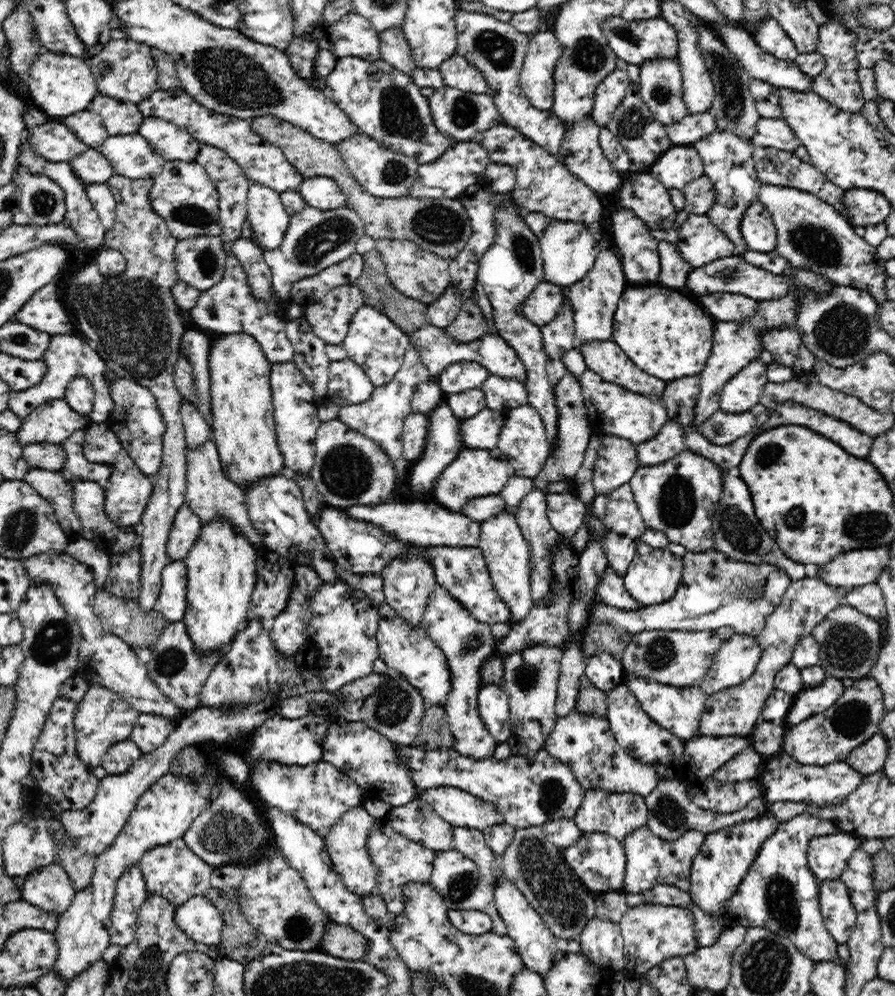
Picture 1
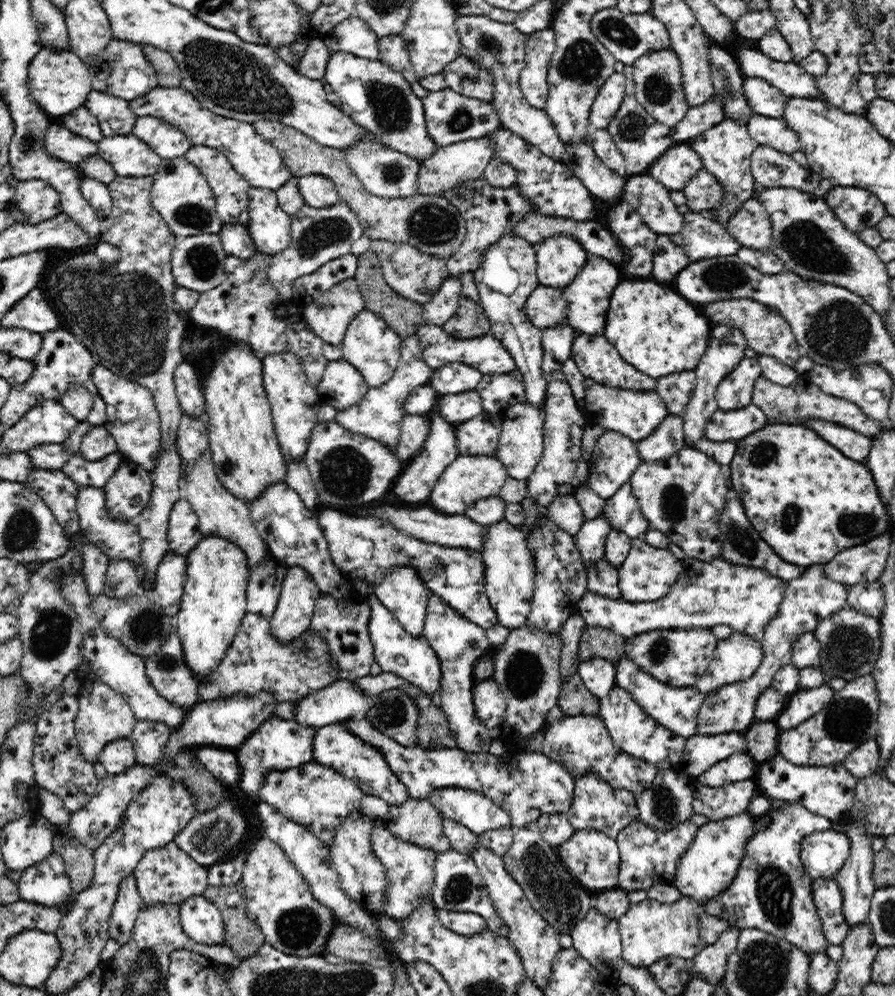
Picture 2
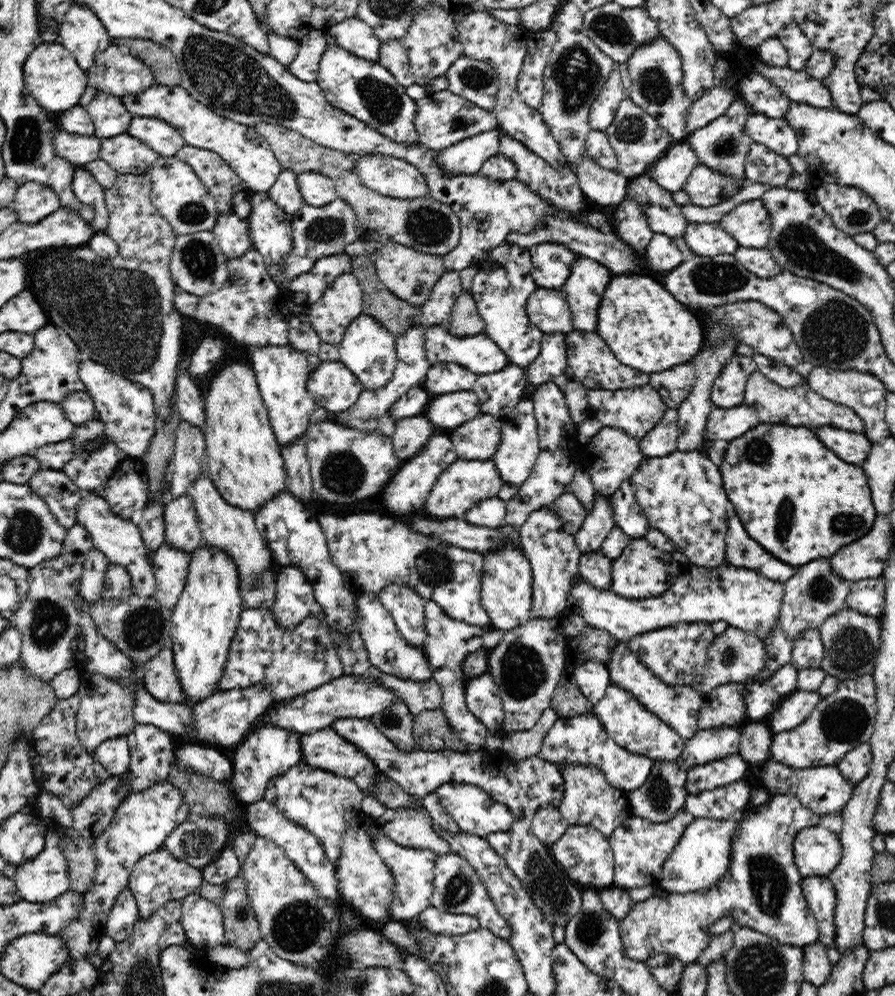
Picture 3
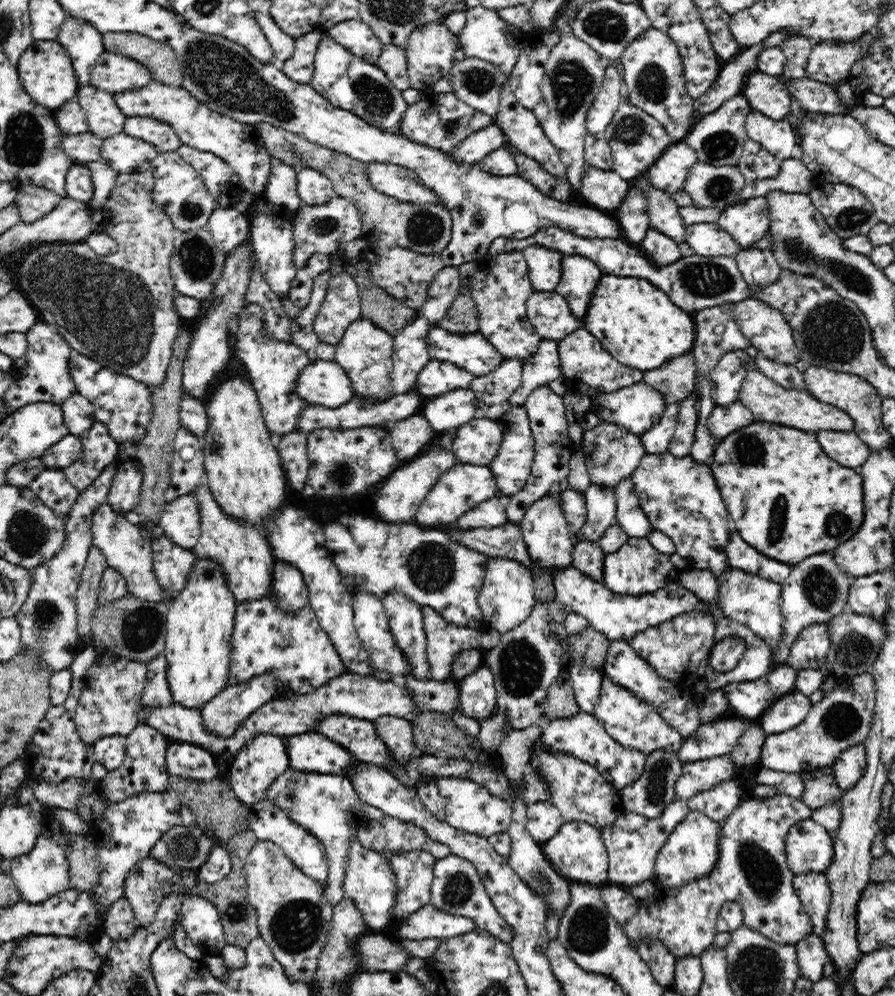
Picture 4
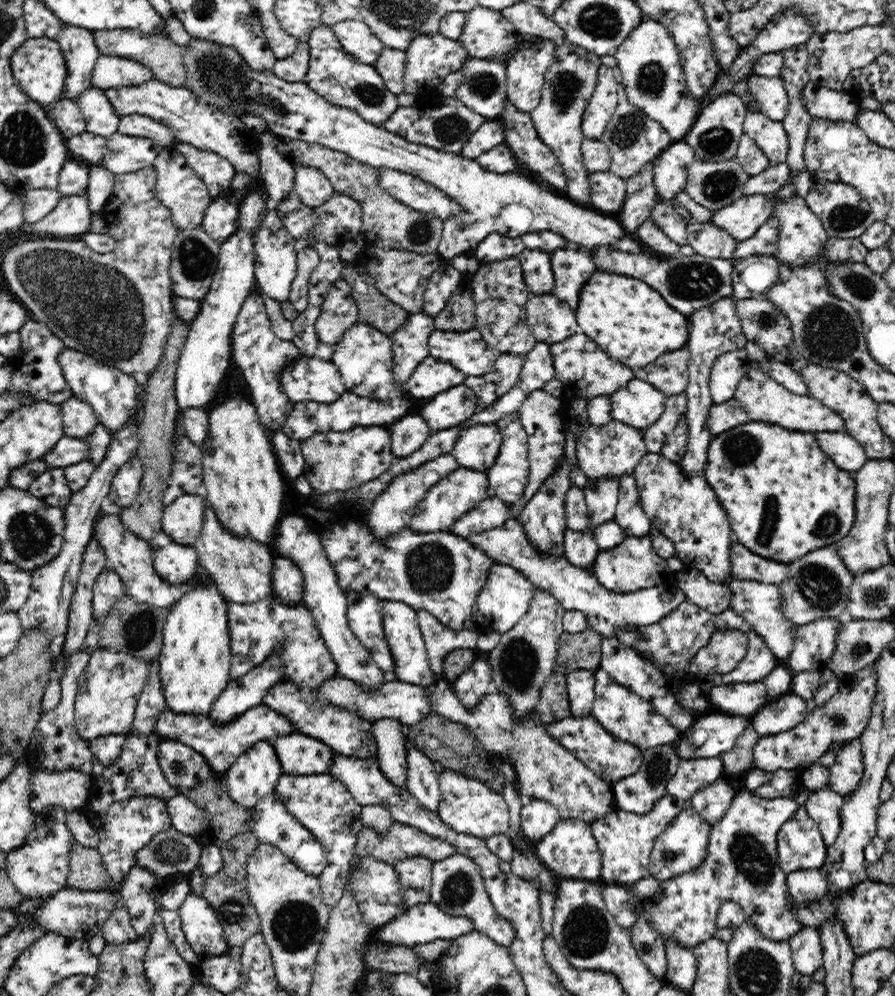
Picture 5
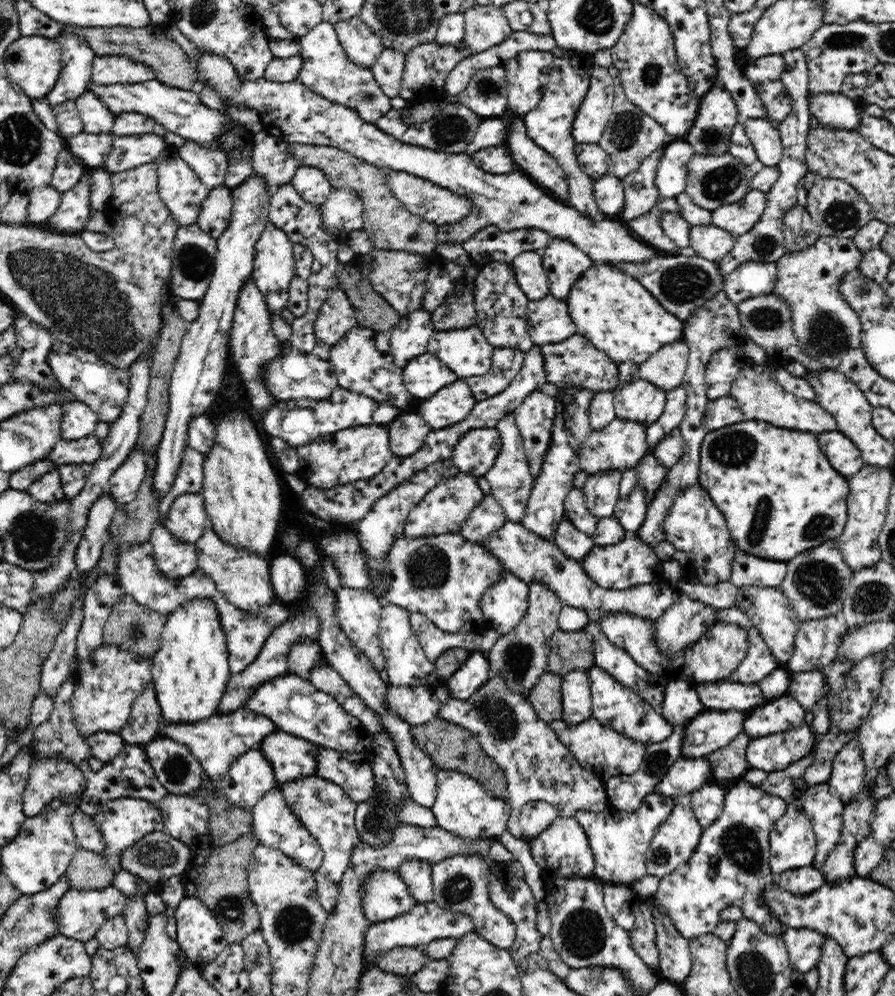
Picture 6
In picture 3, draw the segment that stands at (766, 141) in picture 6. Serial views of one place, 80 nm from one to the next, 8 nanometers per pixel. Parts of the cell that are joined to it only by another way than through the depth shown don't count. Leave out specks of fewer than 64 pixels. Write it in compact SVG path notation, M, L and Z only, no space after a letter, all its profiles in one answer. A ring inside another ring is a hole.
M752 112L745 125L754 142L763 144L776 154L789 157L798 153L799 142L796 131L786 118L768 118Z

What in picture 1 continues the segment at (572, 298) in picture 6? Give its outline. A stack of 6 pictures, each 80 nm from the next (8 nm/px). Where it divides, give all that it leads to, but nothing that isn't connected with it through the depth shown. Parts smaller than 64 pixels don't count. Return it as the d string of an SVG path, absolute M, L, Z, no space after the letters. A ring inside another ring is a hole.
M628 284L612 318L612 339L624 354L650 376L676 380L698 375L712 348L715 321L696 300L658 285Z

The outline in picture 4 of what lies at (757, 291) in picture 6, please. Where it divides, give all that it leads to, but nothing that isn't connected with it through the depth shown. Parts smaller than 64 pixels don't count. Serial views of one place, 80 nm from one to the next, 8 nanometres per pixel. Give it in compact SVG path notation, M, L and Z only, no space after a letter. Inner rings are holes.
M741 248L734 257L742 279L750 289L750 296L778 280L781 266L772 250Z

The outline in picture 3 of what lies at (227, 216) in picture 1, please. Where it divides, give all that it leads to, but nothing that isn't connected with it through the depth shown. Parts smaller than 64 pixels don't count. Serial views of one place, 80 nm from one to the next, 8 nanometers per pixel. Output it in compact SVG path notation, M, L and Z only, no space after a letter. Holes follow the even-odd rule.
M185 145L177 152L180 160L186 161L209 188L215 199L218 212L235 212L234 208L250 196L242 179L220 155L206 149Z

